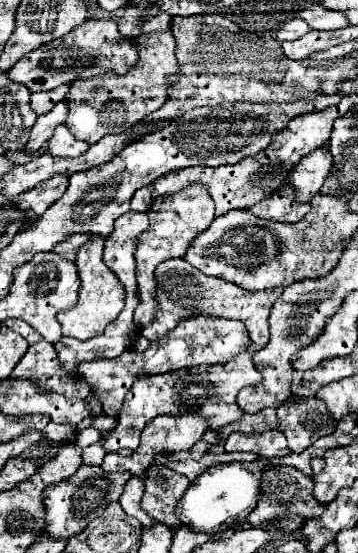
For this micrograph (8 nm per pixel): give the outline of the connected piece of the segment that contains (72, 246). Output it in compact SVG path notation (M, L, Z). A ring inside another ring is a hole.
M74 234L74 236L66 238L64 242L56 244L54 252L60 254L60 256L64 256L64 258L68 258L68 260L74 260L78 248L82 248L86 242L90 242L90 238L86 238L86 234Z

